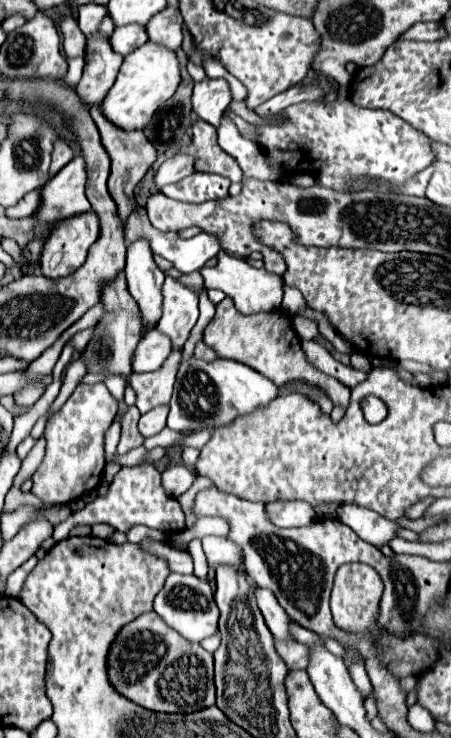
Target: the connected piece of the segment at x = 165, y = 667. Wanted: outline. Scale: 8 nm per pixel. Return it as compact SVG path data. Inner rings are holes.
M148 612L120 630L108 654L108 674L120 694L148 710L180 714L198 712L216 702L214 656L204 654L206 652L198 652L198 646L172 630L156 612ZM208 664L210 674L206 670Z

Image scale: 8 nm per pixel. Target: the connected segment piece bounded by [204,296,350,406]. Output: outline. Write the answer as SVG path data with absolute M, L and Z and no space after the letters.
M224 298L220 304L216 304L216 316L210 320L210 324L204 328L204 342L216 350L220 358L230 358L236 362L244 362L246 366L254 368L256 372L270 378L274 384L284 386L292 380L304 380L312 386L322 388L334 404L348 406L350 400L350 388L338 382L332 376L326 376L310 366L310 362L304 356L304 350L300 346L298 334L292 330L292 318L280 310L280 312L260 312L244 316L236 310L232 298Z

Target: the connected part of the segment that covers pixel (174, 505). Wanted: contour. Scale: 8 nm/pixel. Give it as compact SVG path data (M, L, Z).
M144 464L144 466L122 466L120 472L114 476L108 492L104 496L98 496L90 504L86 504L82 510L72 512L64 522L54 526L52 538L56 542L68 538L68 532L78 524L98 524L106 522L114 526L118 532L128 532L136 524L144 524L148 528L156 528L162 532L168 532L168 526L184 526L184 512L180 508L180 502L164 492L162 486L162 472L156 466Z

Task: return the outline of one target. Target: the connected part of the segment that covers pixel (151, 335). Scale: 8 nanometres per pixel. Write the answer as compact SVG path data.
M150 330L136 346L136 352L132 358L132 372L158 370L168 358L168 354L170 354L168 336L160 334L158 330Z

